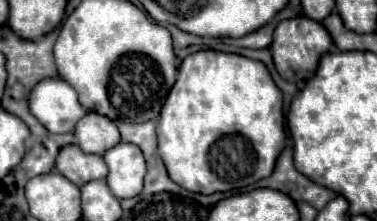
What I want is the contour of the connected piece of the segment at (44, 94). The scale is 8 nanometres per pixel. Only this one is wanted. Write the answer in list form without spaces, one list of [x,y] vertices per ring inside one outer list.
[[[62,78],[40,80],[30,92],[28,108],[52,134],[72,132],[76,122],[86,114],[76,90]]]

